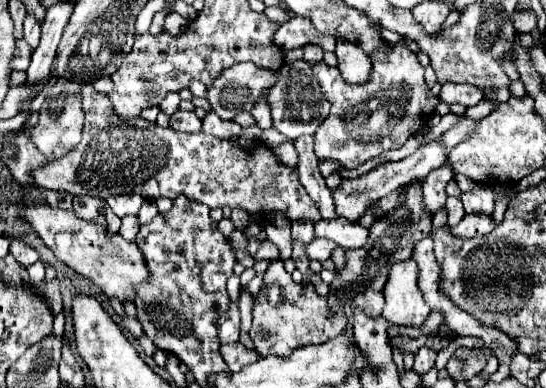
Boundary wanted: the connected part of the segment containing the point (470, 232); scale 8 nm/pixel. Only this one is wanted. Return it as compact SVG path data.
M465 214L463 220L457 226L451 226L451 232L457 232L459 238L473 238L473 236L485 236L493 230L493 220L489 216L481 216L481 214Z

